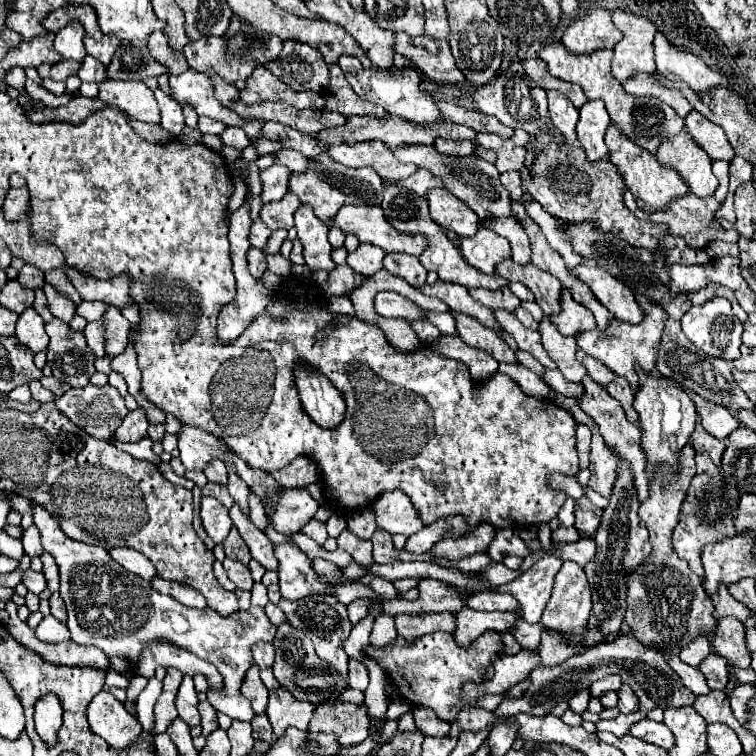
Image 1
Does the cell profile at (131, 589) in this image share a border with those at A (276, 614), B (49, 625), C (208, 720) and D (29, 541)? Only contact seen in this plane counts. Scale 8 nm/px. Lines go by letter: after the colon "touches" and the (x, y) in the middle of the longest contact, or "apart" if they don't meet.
A: touches (268, 618)
B: touches (68, 630)
C: touches (211, 704)
D: touches (40, 535)

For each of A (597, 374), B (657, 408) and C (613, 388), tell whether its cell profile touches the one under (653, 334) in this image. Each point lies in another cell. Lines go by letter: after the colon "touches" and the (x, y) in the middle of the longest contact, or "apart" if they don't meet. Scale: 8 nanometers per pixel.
A: touches (599, 360)
B: touches (637, 374)
C: touches (628, 381)

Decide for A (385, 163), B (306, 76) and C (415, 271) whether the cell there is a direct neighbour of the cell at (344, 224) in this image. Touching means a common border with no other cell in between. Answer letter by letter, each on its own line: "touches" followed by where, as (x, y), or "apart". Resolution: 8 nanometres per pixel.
A: apart
B: apart
C: touches (403, 252)

